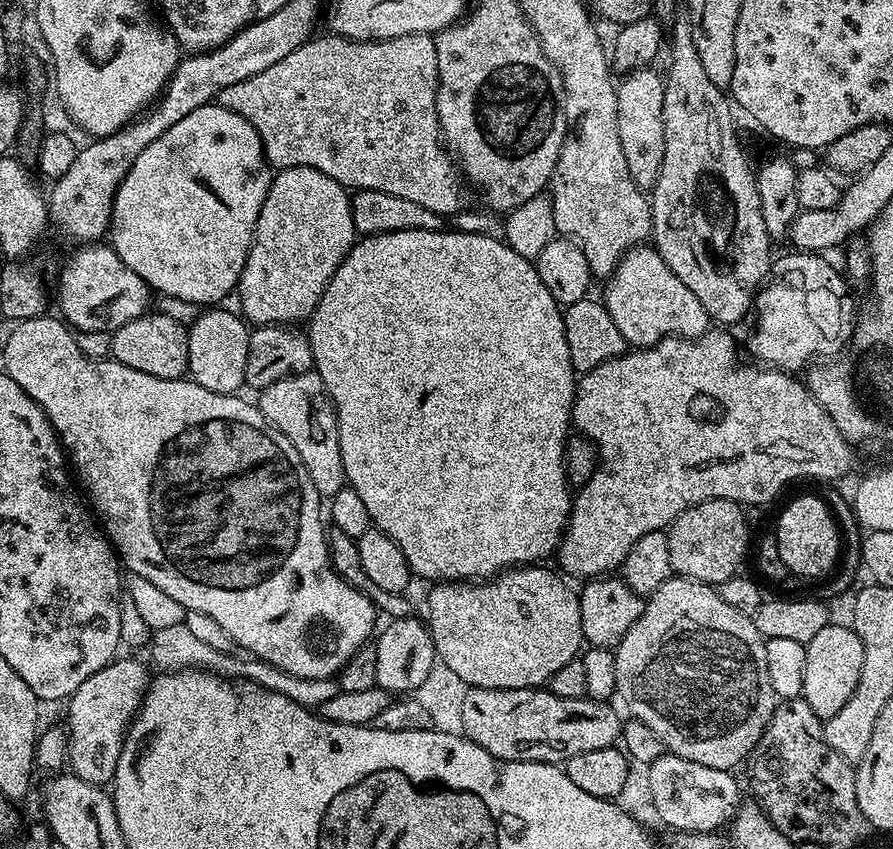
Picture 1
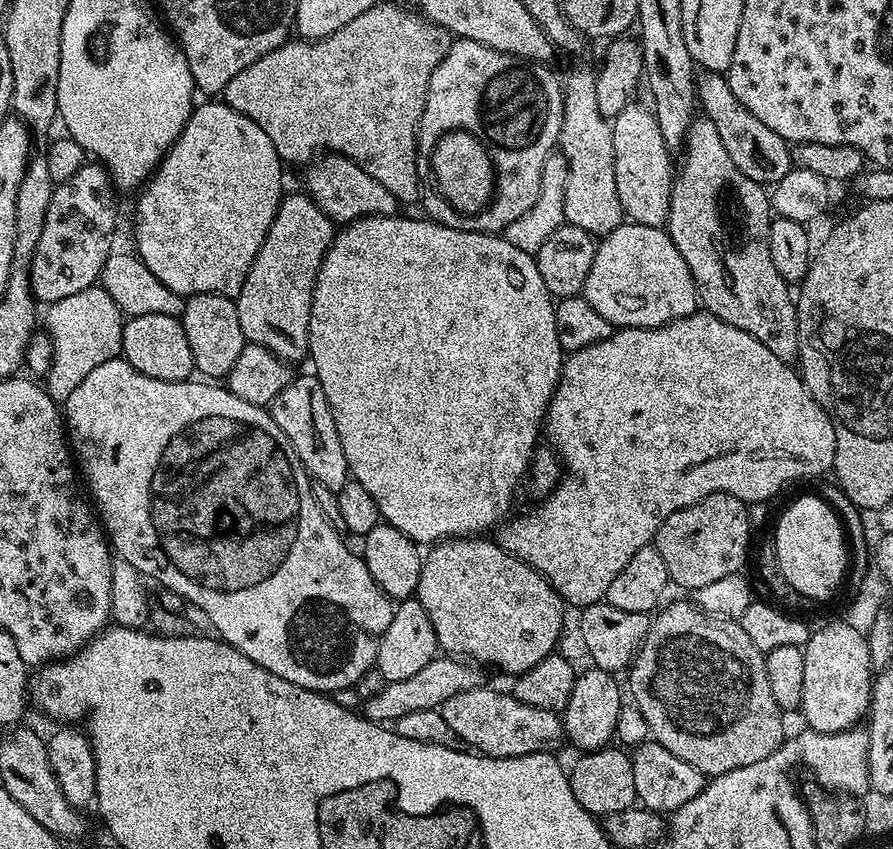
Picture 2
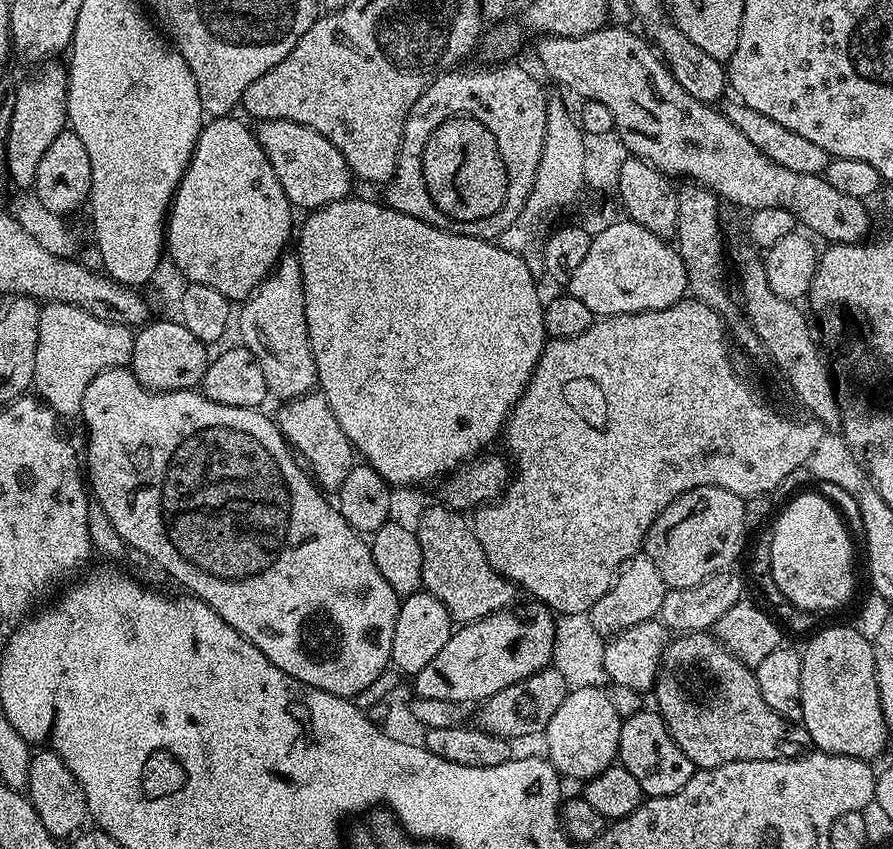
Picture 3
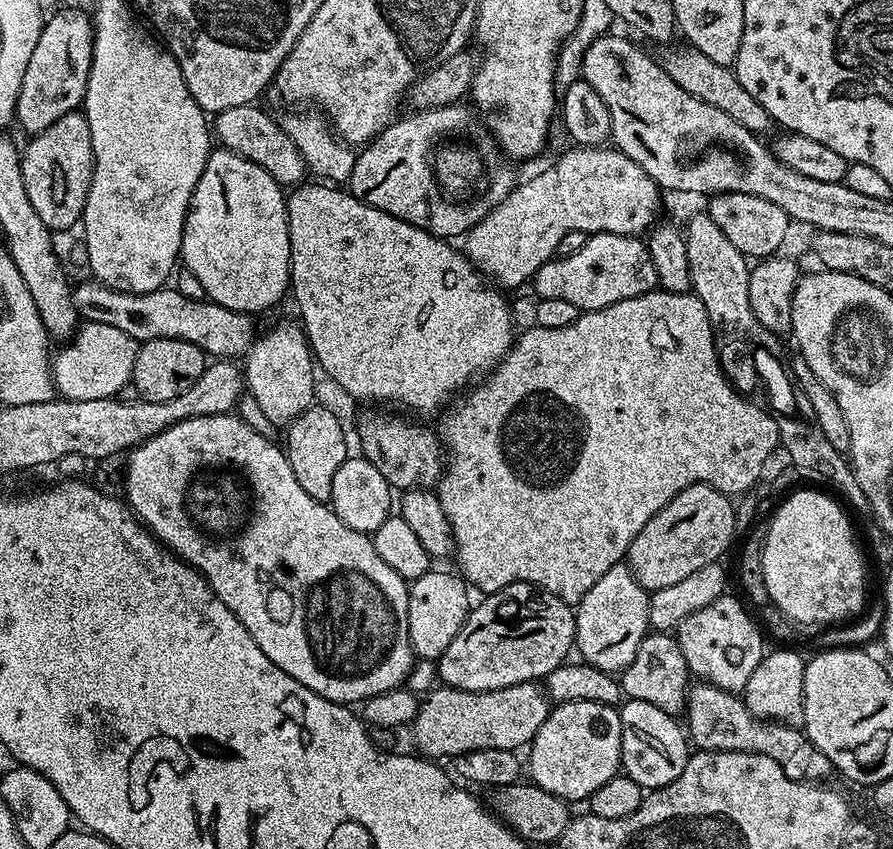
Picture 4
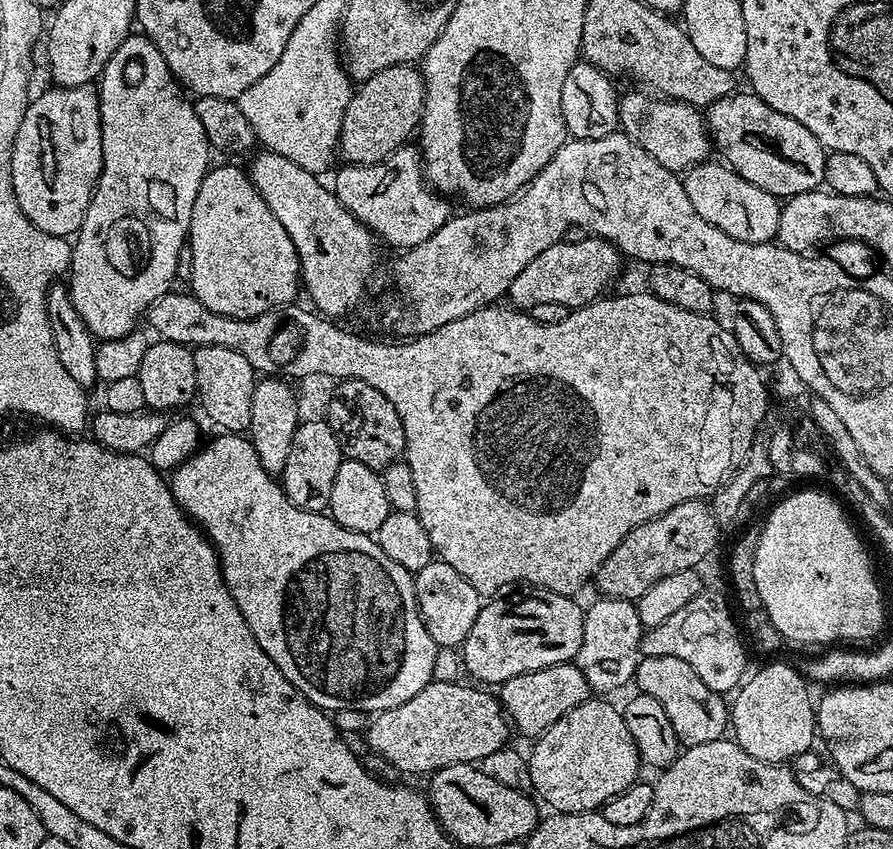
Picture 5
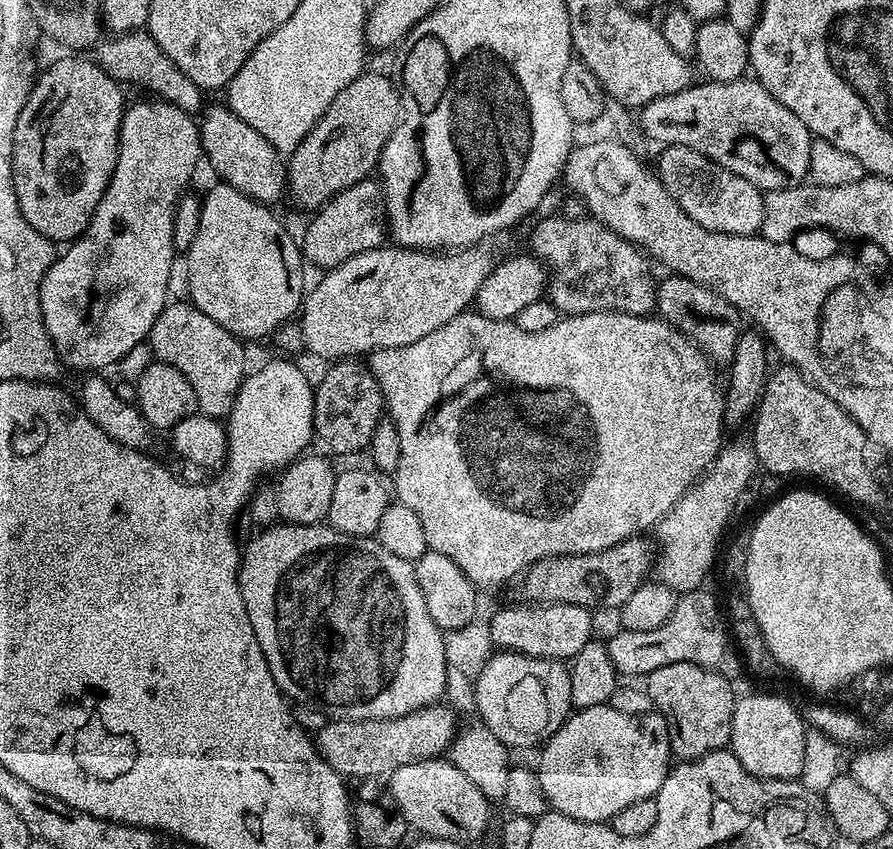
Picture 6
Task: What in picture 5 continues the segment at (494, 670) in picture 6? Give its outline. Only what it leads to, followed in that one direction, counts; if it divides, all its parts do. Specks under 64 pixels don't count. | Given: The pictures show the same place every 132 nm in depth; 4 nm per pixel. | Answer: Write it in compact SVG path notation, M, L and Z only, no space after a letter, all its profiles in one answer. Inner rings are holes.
M572 662L518 674L498 688L498 699L504 707L504 715L508 717L511 727L515 731L517 728L522 735L529 738L542 735L547 728L554 726L554 722L558 722L558 718L562 718L578 705L585 704L589 698L590 689L586 678L582 670L578 670Z

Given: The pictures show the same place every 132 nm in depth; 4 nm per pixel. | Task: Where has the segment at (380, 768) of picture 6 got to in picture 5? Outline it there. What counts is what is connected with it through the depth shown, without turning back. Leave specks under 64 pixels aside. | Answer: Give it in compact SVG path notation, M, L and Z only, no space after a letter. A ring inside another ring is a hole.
M433 679L410 702L377 712L369 719L366 729L368 748L377 752L400 772L431 774L455 764L476 764L486 754L509 743L510 721L504 715L499 699L471 683L452 683Z

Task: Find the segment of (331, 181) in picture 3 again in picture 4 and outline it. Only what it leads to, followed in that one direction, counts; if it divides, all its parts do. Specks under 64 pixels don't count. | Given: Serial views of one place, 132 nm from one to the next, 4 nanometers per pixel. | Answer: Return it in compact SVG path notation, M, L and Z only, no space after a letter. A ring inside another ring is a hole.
M243 104L215 113L214 136L219 147L229 148L234 154L262 166L281 186L299 185L305 179L306 167L298 146L291 141L279 119L276 121L270 113L256 107L260 106Z

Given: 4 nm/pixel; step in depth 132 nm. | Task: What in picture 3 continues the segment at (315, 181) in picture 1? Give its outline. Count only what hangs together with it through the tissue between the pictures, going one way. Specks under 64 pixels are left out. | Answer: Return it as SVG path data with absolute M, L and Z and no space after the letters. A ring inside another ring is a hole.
M285 254L280 257L275 268L268 273L268 277L260 283L260 287L243 301L241 310L238 312L238 320L240 316L240 336L242 339L243 347L250 350L250 354L256 356L256 361L262 366L262 375L266 378L266 386L269 393L273 397L277 396L277 401L283 402L285 400L297 400L299 396L304 396L306 393L313 391L317 387L316 383L316 363L314 362L314 354L310 350L310 338L308 337L308 331L306 330L306 298L304 297L304 287L302 286L302 270L300 269L300 261L295 255Z

